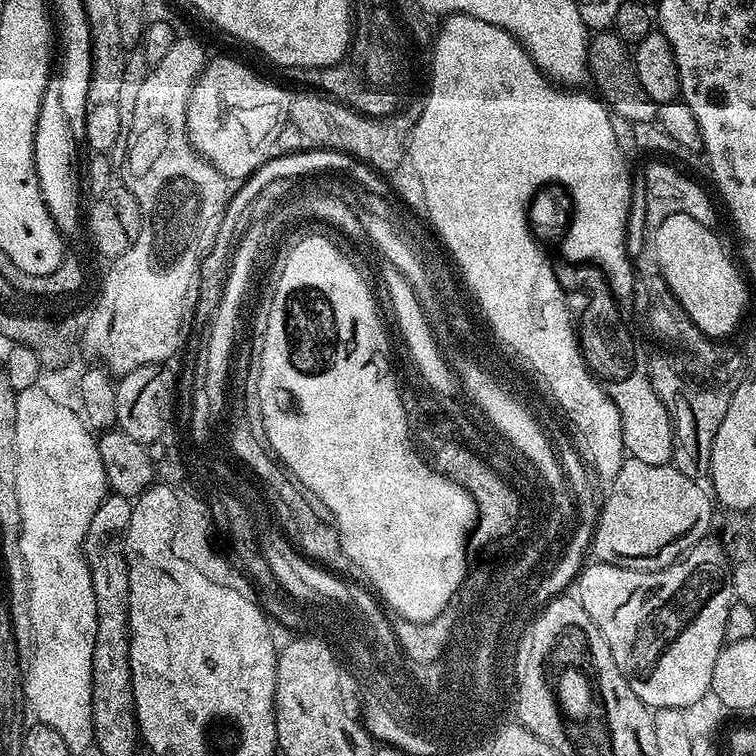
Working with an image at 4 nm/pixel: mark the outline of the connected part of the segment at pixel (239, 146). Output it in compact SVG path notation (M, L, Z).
M220 56L217 60L209 59L196 85L192 87L192 96L188 99L188 140L192 148L203 160L208 160L228 180L244 182L273 155L276 139L282 126L288 121L290 110L290 93L268 80L263 80L256 72L251 72L244 64L231 60L228 56Z

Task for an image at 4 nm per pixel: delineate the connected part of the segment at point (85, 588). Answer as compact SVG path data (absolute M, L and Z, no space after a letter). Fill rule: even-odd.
M44 386L27 388L16 393L16 493L18 494L18 510L20 511L20 553L28 564L28 589L30 590L30 622L32 623L32 639L34 647L30 659L27 661L28 672L23 673L22 687L23 696L30 712L36 715L35 719L41 724L51 726L58 730L70 746L74 754L80 754L87 748L91 749L94 744L92 734L92 655L94 654L94 636L98 634L98 610L94 606L94 586L90 586L90 570L88 563L84 561L84 528L90 526L90 518L94 510L109 495L110 489L107 476L103 470L102 458L99 457L97 437L90 431L87 423L79 415L76 416L64 404L59 404L51 396L49 389Z

